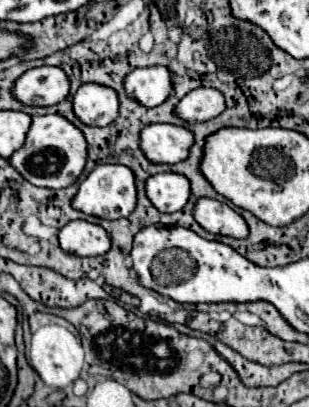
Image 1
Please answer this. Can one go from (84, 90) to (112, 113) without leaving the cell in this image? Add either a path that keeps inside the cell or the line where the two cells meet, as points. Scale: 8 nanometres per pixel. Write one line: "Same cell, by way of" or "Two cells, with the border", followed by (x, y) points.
Same cell, by way of (98, 98)

